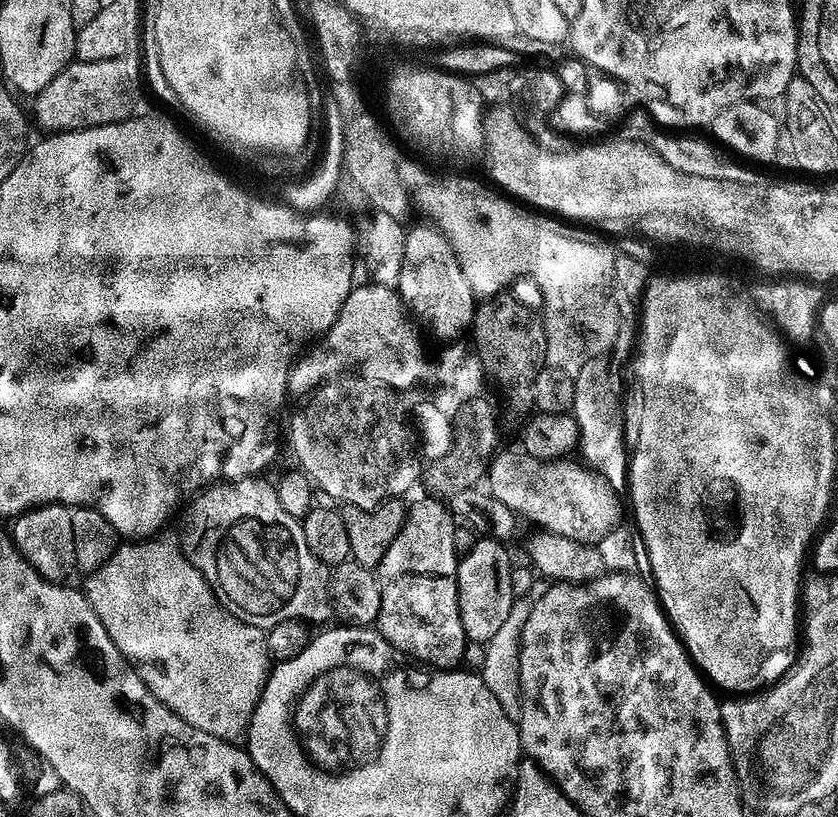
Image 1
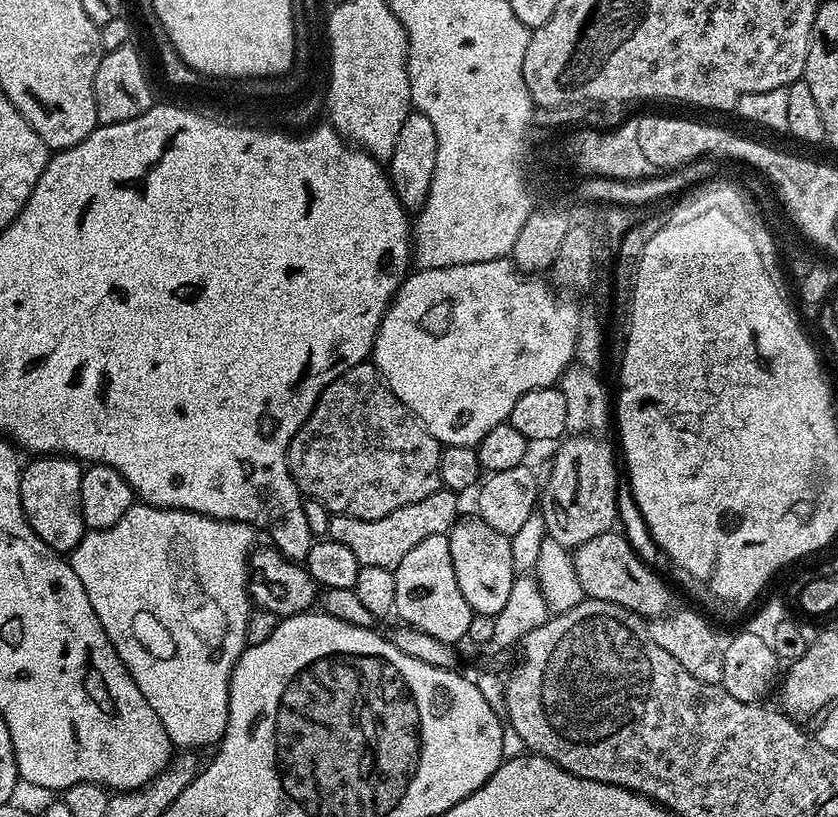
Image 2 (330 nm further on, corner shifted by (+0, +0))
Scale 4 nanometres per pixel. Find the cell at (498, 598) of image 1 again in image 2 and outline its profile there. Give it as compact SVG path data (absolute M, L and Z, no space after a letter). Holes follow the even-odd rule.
M471 514L465 520L464 517L457 519L456 523L452 525L451 532L447 533L447 538L450 542L450 558L454 558L454 578L458 578L458 590L462 590L462 598L466 598L466 602L472 607L475 614L498 615L506 605L514 581L511 544L513 541L488 526L476 514Z

